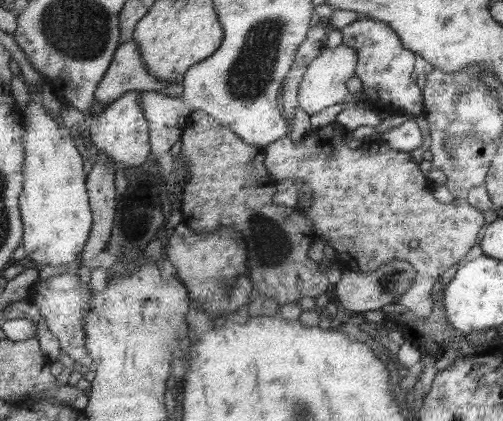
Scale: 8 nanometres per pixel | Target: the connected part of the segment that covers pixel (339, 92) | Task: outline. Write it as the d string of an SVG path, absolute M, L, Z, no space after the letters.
M337 45L336 47L329 49L325 47L318 53L318 56L314 60L308 63L302 80L300 81L297 91L297 104L298 107L309 115L319 113L326 107L334 104L346 103L351 104L358 100L358 96L354 96L348 93L344 82L354 76L354 70L357 66L357 51L353 47L346 45Z

